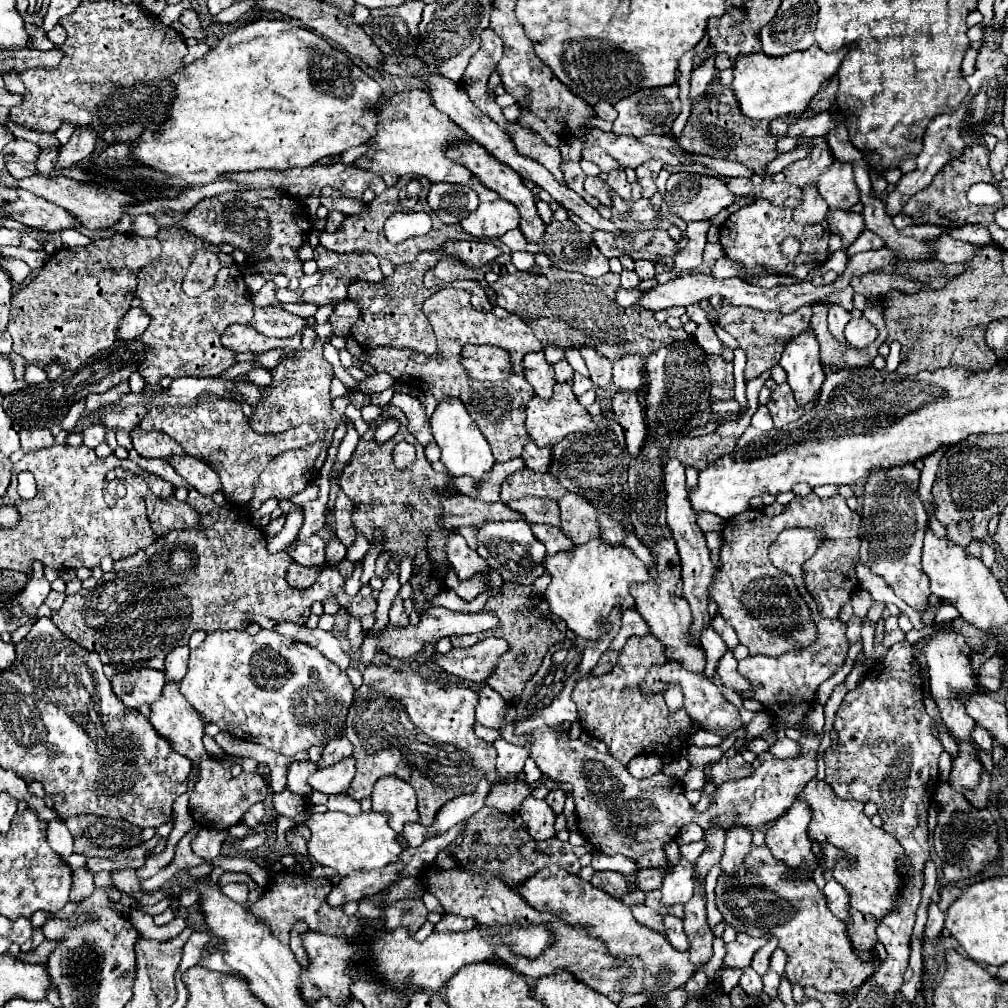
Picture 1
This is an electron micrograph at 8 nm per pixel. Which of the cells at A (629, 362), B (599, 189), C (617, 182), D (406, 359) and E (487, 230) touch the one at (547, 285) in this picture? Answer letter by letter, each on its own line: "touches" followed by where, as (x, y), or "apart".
A: touches (629, 354)
B: apart
C: apart
D: touches (529, 326)
E: apart

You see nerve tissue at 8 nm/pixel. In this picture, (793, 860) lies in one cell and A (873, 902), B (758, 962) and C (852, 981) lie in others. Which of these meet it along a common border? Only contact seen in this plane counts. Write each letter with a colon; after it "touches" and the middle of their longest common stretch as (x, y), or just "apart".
A: touches (810, 818)
B: apart
C: touches (777, 858)

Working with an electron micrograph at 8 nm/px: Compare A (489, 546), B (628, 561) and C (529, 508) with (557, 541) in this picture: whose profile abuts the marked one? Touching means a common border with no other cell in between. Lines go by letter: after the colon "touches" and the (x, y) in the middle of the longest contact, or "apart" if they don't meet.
A: touches (538, 540)
B: touches (559, 551)
C: touches (546, 523)

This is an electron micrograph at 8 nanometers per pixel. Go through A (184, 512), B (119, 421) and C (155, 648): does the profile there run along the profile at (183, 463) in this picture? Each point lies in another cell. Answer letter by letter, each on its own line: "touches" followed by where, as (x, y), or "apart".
A: apart
B: apart
C: touches (199, 491)

